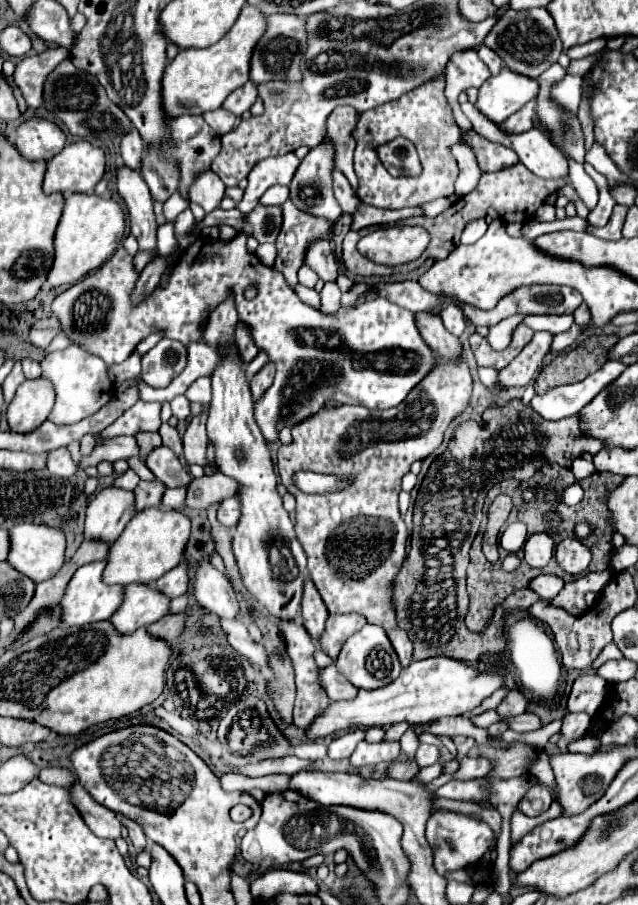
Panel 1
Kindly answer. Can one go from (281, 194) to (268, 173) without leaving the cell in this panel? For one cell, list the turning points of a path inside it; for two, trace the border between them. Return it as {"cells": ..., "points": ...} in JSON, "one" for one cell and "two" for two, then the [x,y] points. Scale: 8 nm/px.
{"cells":"two","points":[[259,204],[260,197],[268,189],[270,189],[270,187],[289,186]]}

